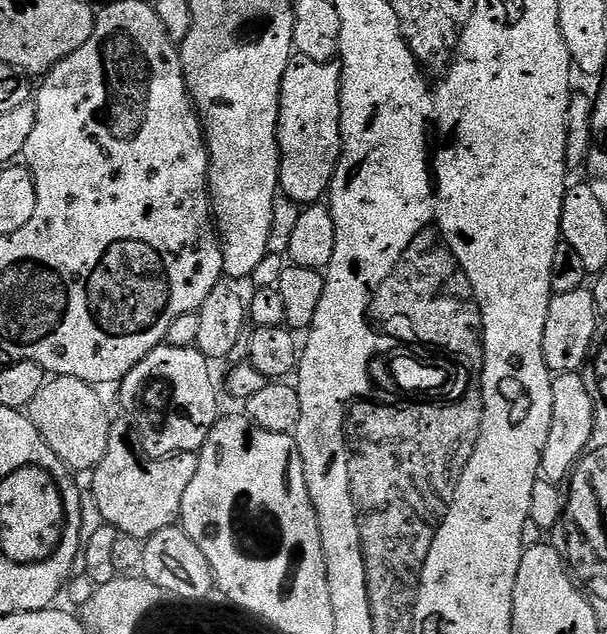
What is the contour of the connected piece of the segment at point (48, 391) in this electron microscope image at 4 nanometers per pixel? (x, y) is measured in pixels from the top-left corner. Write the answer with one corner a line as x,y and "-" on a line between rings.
54,376
46,379
44,386
39,390
39,394
35,394
35,398
30,402
27,409
29,420
35,426
35,430
39,430
43,442
47,442
47,446
51,446
51,450
55,450
57,457
77,474
85,471
88,473
96,468
99,462
103,462
103,454
107,454
109,449
111,419
109,420
109,412
105,409
105,404
97,392
100,391
94,385
83,382
79,378

